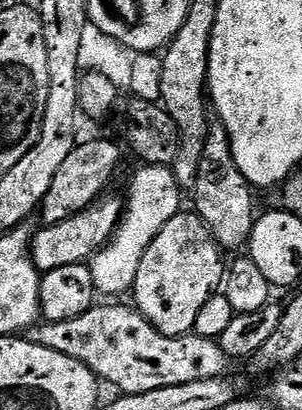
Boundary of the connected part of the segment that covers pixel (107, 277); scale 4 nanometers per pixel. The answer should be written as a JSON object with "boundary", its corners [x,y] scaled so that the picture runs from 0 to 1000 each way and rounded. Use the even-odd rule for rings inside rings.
{"boundary":[[[477,398],[474,410],[447,420],[434,439],[434,461],[414,483],[407,529],[394,537],[394,559],[381,563],[368,588],[334,607],[295,641],[318,715],[354,727],[394,727],[404,712],[430,715],[447,698],[454,649],[467,649],[467,629],[480,629],[480,610],[493,610],[493,590],[533,571],[546,541],[573,532],[599,512],[593,498],[609,471],[579,432],[576,407],[550,400]],[[606,476],[606,478],[603,478]]]}

